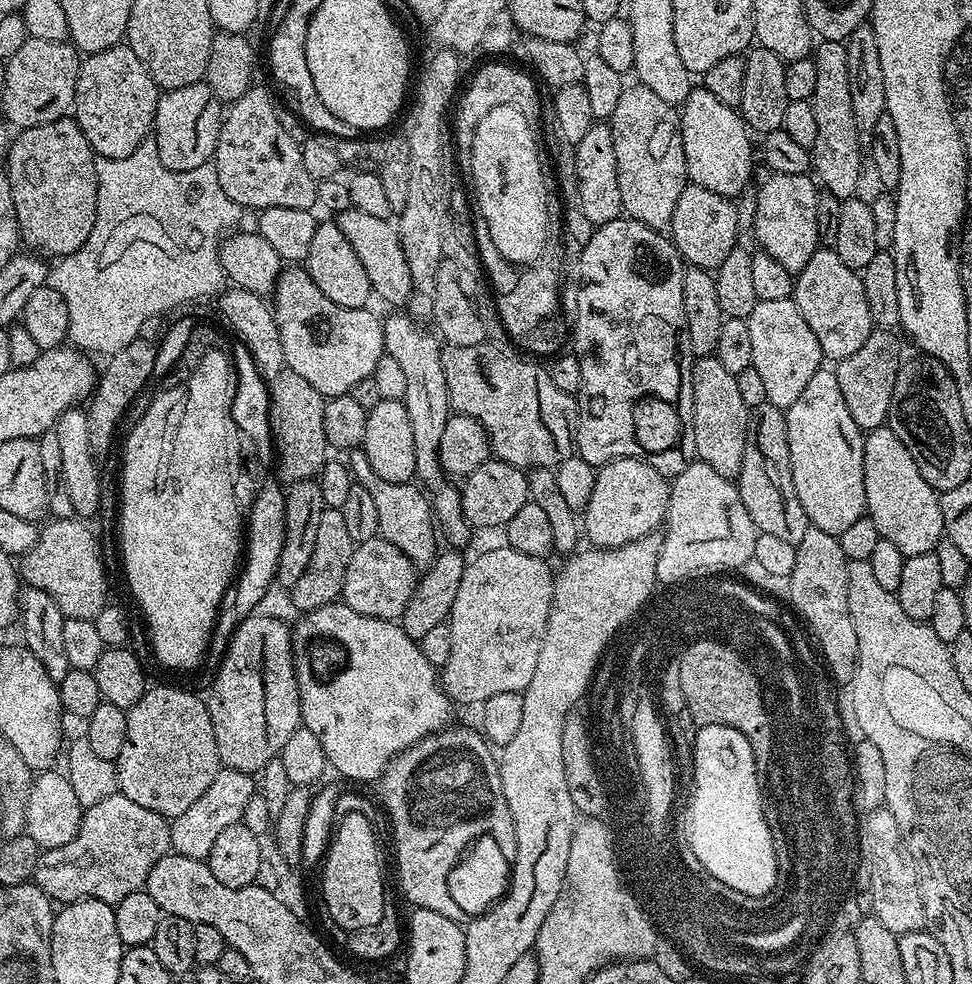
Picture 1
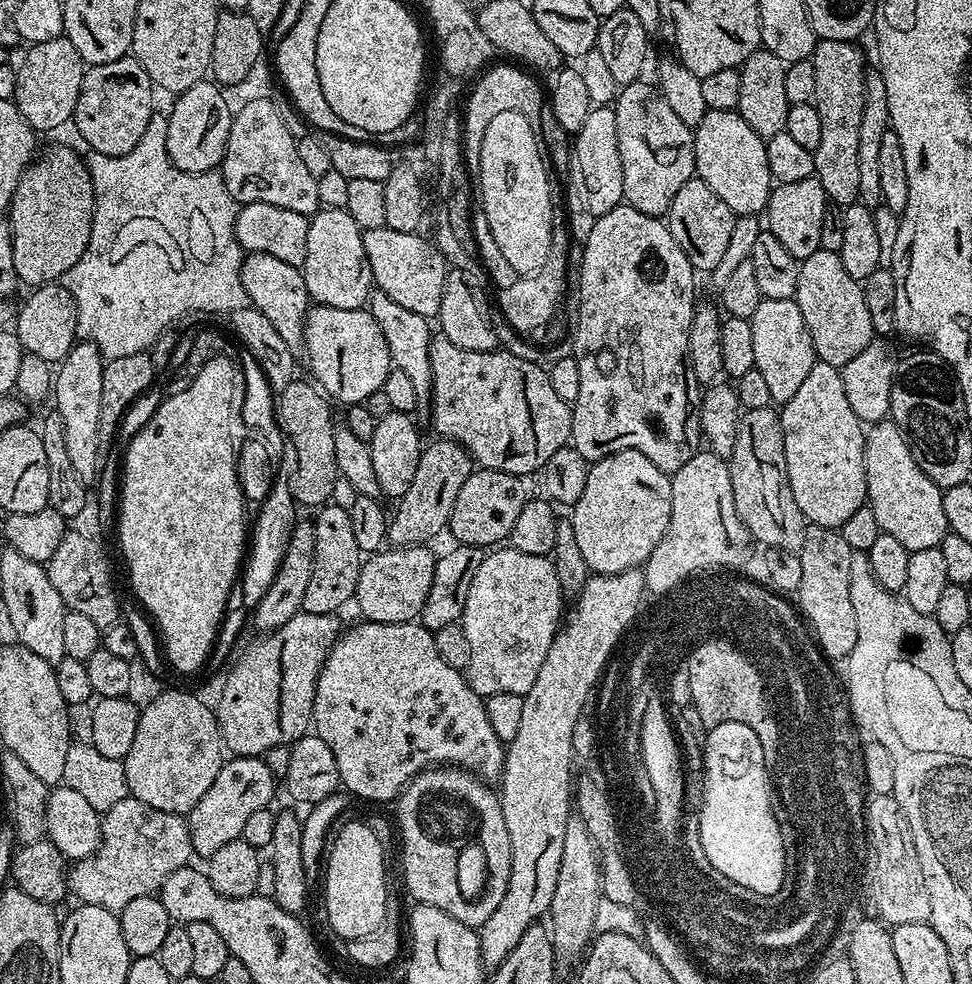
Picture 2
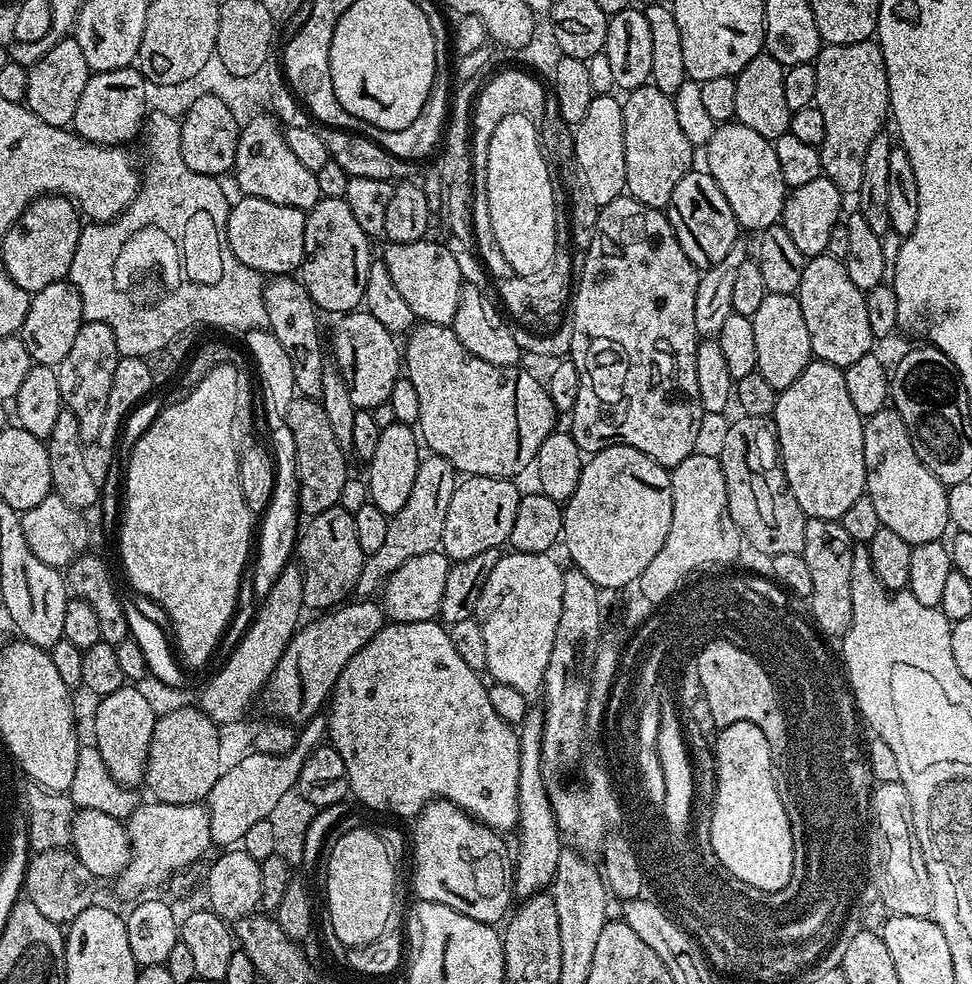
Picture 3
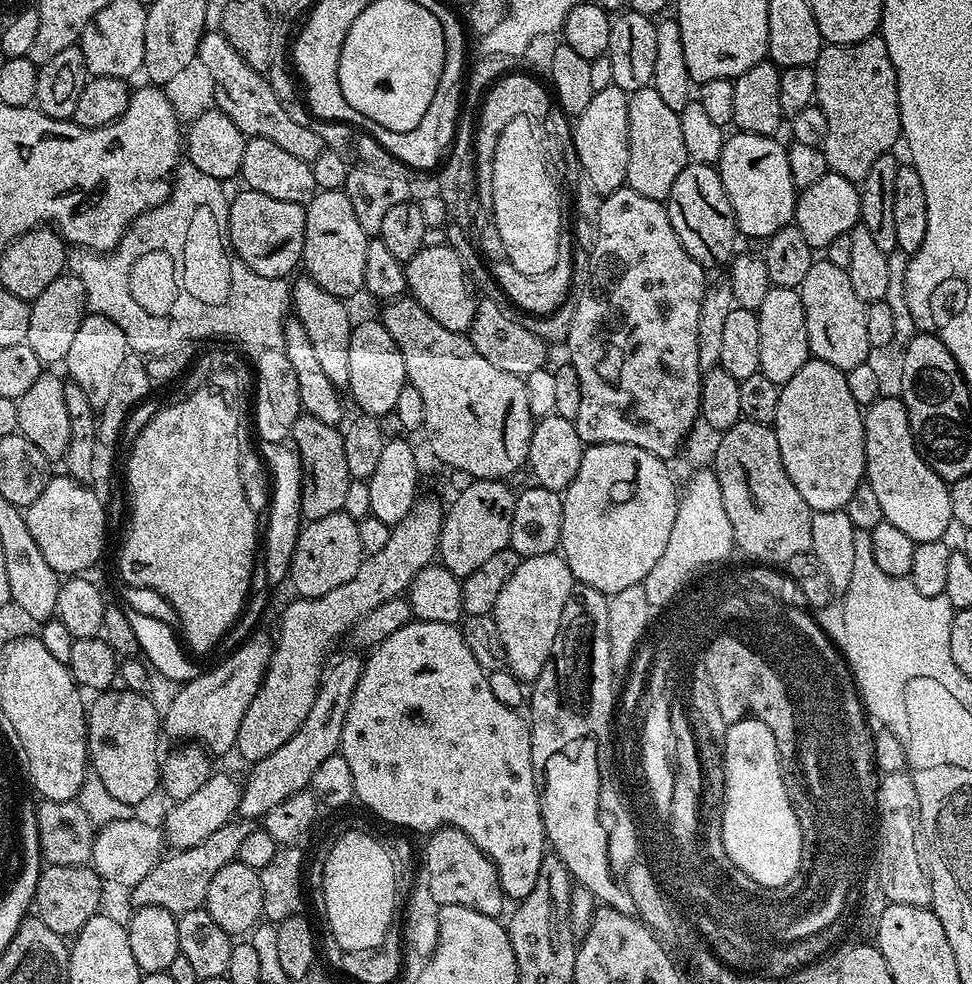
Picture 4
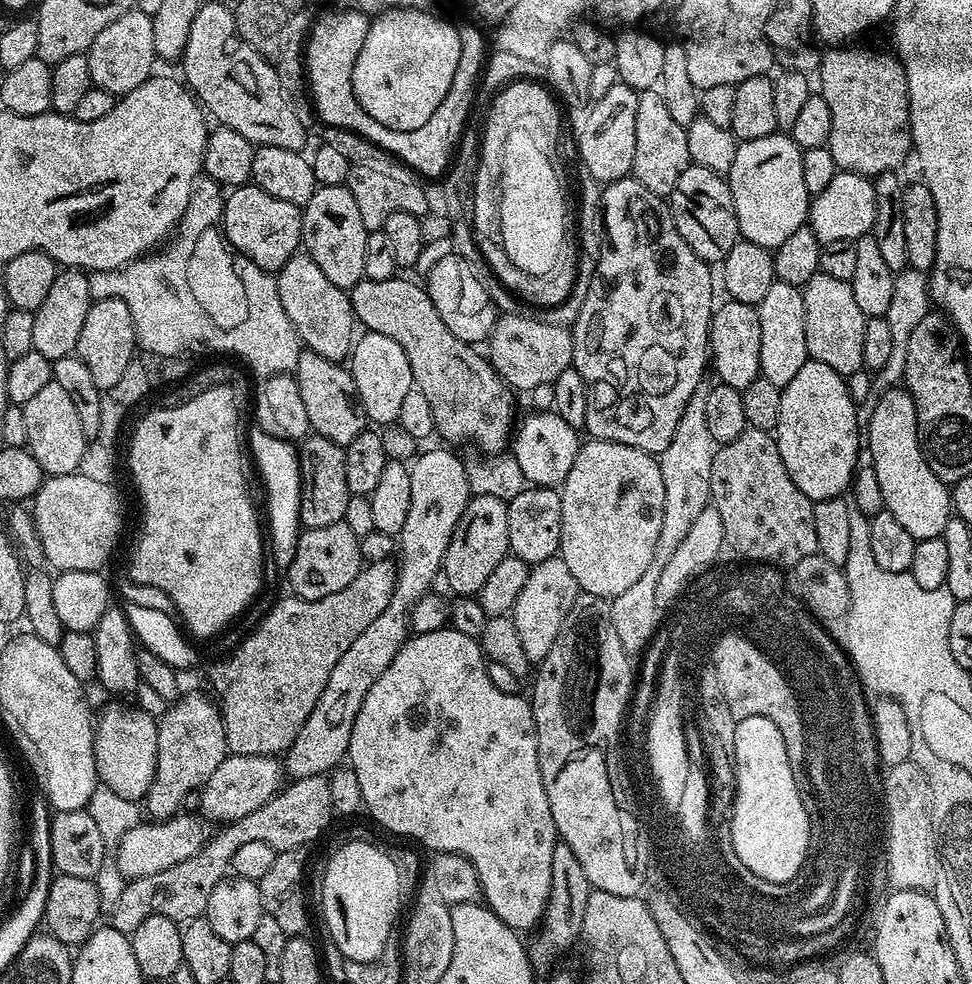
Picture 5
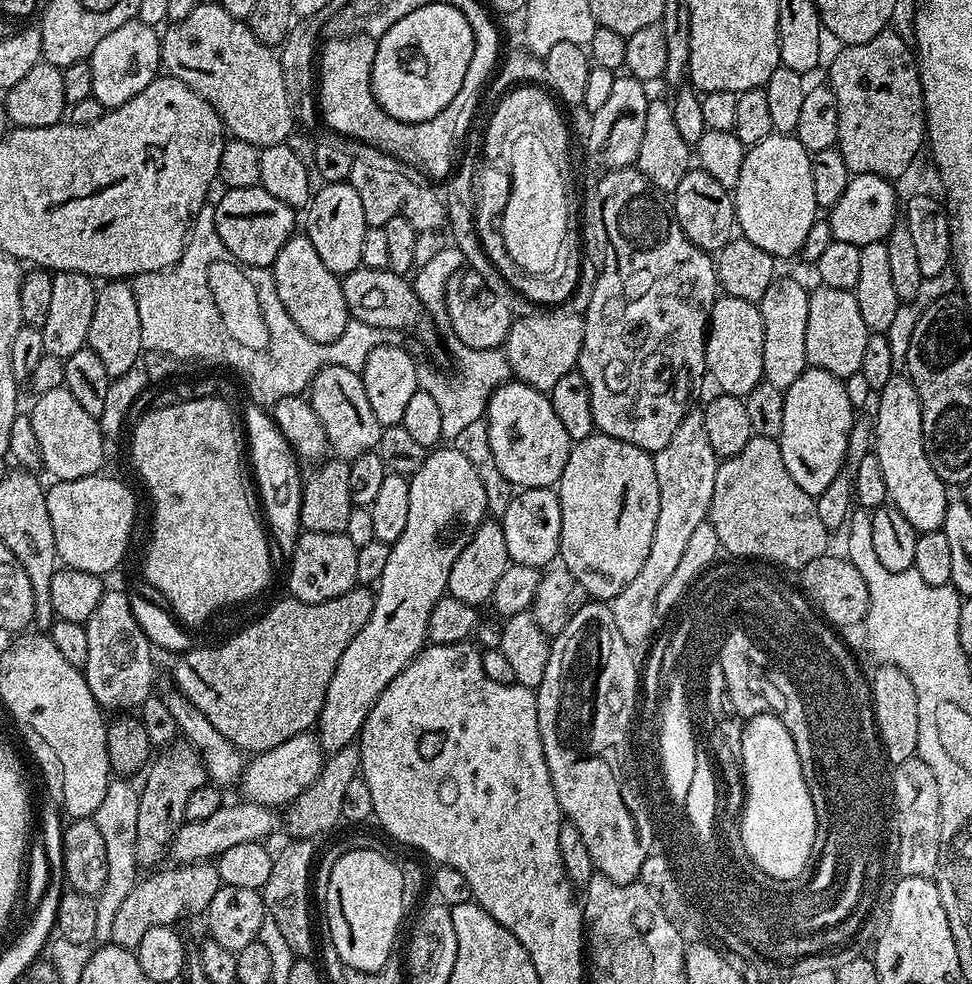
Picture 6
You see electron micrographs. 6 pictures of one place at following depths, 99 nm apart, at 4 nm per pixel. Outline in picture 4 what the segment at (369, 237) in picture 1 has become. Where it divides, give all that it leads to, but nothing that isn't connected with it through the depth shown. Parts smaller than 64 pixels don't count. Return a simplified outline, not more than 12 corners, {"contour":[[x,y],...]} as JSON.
{"contour":[[451,243],[418,250],[404,273],[434,322],[471,329],[478,295]]}

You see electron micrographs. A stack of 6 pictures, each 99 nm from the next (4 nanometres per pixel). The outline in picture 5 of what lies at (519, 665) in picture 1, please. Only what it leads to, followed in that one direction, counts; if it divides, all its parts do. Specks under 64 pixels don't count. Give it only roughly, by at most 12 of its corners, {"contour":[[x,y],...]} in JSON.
{"contour":[[559,555],[529,567],[510,613],[529,662],[580,593]]}

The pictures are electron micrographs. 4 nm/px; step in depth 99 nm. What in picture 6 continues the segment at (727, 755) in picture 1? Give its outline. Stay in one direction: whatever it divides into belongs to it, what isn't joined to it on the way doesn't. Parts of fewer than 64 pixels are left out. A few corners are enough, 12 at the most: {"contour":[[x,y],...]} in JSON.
{"contour":[[747,723],[746,854],[770,878],[807,869],[814,803],[790,730]]}

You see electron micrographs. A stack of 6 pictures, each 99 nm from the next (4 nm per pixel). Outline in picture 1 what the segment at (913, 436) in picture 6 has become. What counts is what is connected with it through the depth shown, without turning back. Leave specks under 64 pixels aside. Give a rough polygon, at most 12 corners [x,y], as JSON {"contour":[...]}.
{"contour":[[887,426],[864,437],[866,515],[905,558],[935,552],[940,498]]}

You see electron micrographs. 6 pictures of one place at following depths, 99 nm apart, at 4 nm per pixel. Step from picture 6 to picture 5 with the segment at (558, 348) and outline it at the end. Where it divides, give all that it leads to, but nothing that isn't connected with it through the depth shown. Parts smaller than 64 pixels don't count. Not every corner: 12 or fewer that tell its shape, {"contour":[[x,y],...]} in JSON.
{"contour":[[497,315],[486,359],[517,393],[572,367],[572,333]]}

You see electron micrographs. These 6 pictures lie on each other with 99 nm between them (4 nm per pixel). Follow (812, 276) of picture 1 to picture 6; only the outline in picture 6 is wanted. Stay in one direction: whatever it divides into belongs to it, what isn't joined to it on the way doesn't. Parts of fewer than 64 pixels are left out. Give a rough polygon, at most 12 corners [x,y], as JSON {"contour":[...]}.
{"contour":[[809,291],[806,358],[841,378],[869,335],[855,291]]}

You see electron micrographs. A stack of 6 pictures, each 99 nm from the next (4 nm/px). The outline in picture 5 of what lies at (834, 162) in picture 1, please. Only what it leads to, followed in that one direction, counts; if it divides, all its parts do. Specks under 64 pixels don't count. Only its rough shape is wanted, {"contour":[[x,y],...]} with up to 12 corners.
{"contour":[[832,46],[818,95],[839,171],[875,178],[913,151],[895,51]]}

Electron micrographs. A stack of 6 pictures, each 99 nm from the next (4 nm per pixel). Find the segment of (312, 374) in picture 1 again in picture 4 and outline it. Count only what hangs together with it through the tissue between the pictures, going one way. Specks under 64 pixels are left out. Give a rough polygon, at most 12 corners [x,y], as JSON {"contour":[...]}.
{"contour":[[379,319],[355,325],[348,388],[361,413],[396,410],[408,379]]}

